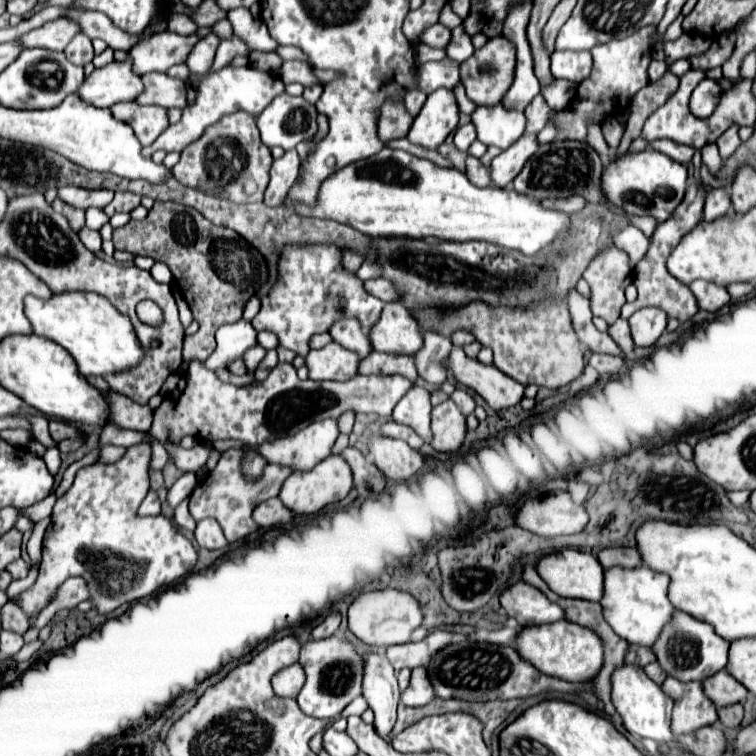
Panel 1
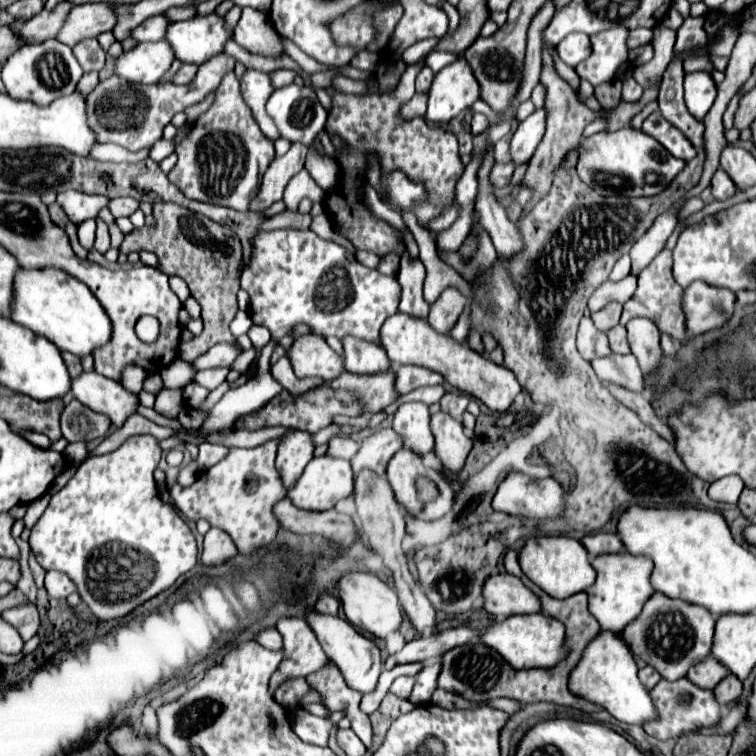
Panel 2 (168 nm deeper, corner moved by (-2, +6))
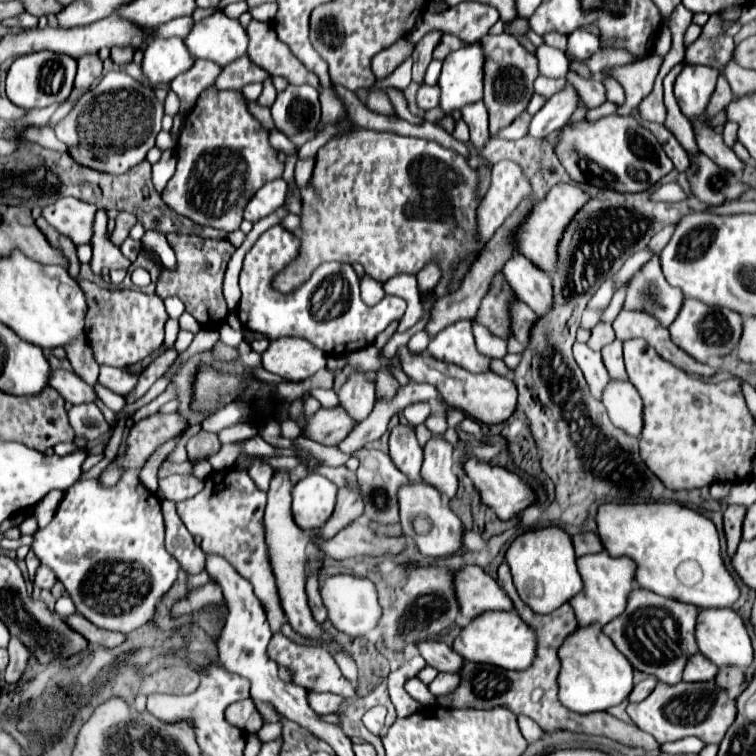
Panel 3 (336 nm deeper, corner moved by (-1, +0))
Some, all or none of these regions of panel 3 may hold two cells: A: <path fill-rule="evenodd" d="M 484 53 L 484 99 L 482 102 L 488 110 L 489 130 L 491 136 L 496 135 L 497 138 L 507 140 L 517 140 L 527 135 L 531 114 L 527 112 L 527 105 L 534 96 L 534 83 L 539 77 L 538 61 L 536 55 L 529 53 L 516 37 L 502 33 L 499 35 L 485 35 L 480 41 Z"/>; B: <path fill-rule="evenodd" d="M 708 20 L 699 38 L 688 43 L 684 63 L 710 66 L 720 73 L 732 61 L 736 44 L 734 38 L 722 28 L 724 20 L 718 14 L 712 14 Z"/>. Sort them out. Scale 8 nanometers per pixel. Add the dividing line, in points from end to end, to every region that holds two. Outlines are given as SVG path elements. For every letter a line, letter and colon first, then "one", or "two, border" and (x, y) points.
A: two, border (525, 110), (509, 124), (494, 134)
B: one

